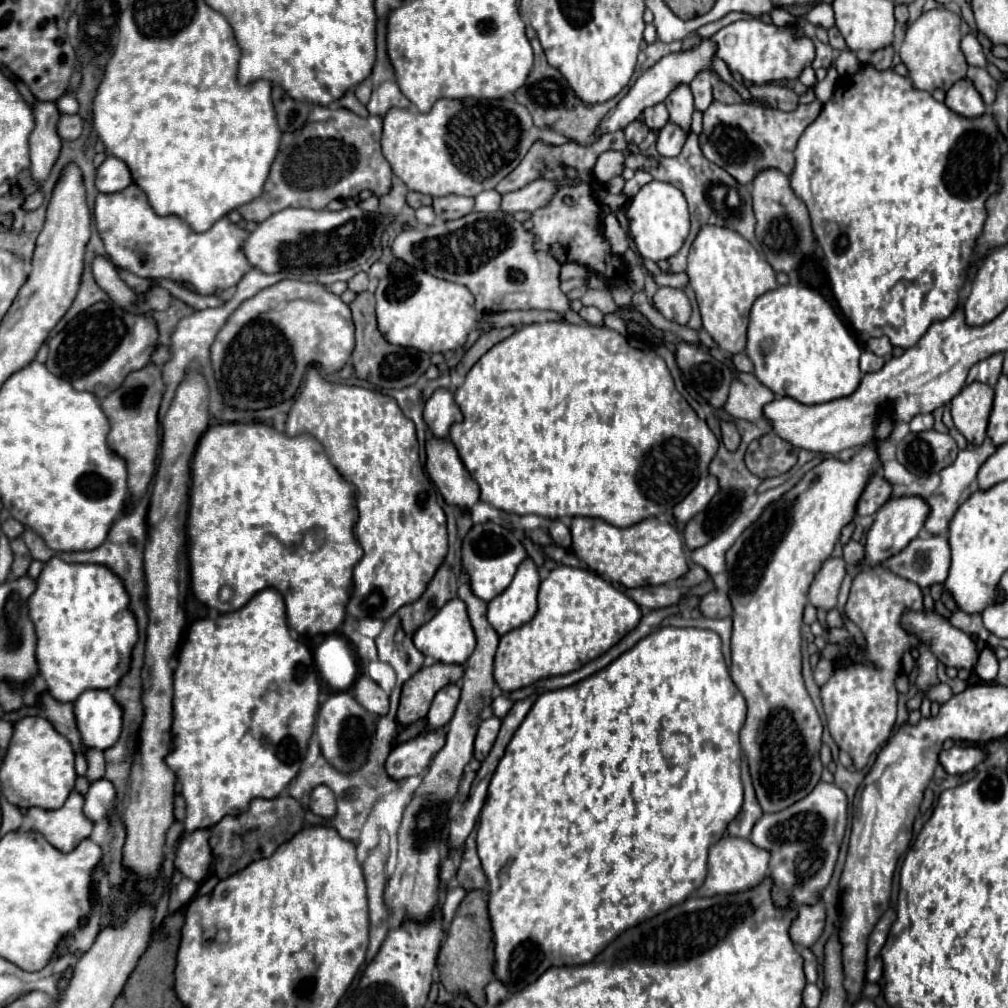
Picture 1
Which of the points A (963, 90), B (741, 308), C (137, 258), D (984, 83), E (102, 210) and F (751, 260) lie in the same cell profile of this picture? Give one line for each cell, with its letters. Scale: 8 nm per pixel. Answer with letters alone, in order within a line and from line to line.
A
B F
C E
D

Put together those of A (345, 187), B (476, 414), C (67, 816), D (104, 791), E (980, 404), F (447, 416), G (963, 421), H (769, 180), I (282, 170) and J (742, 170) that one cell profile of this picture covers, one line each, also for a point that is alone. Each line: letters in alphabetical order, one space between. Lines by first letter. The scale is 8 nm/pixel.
A I
B
C
D
E G
F
H
J

